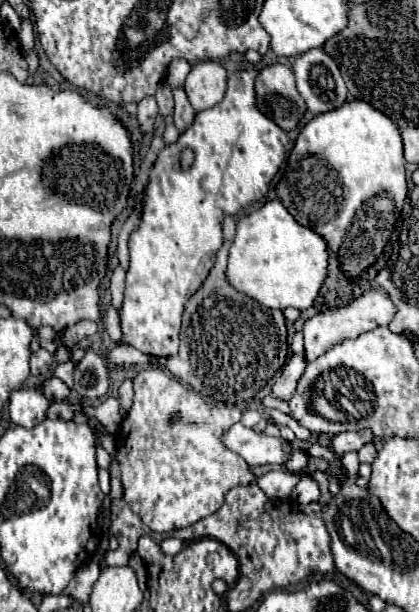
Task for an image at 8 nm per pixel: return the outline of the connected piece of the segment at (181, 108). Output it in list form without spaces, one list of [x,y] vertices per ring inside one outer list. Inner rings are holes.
[[[175,87],[173,89],[173,95],[175,95],[175,111],[173,111],[173,119],[175,119],[175,127],[183,133],[195,119],[195,111],[193,107],[189,105],[187,101],[187,95],[181,87]]]

